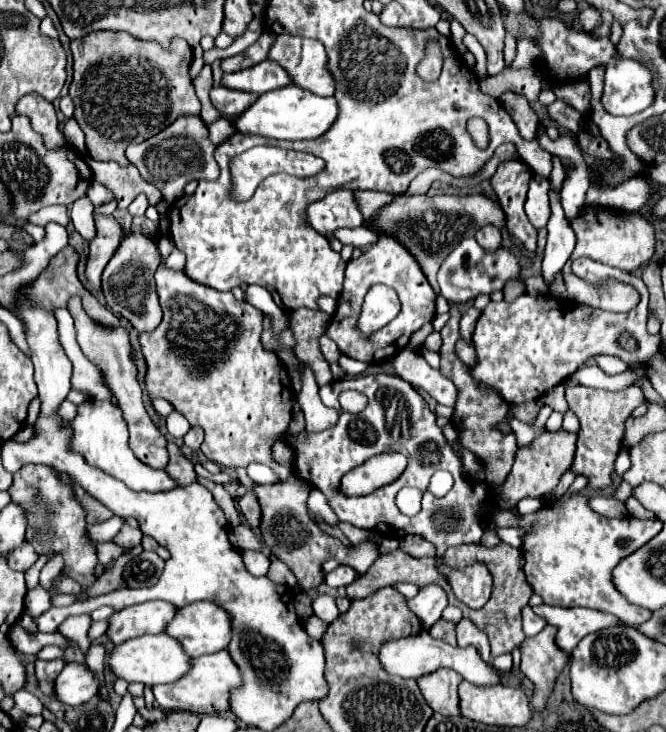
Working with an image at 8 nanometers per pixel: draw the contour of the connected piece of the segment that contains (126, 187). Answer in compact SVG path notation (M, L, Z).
M84 155L84 161L92 169L92 179L102 183L106 189L110 189L114 193L114 197L118 199L118 221L125 229L126 235L131 233L132 217L127 208L130 205L130 199L134 197L134 191L146 193L150 199L150 205L154 207L162 199L157 187L152 187L150 183L144 183L144 179L140 179L140 173L138 173L138 169L134 169L134 165L120 169L112 161L110 163L98 163L98 161L90 159L88 155Z

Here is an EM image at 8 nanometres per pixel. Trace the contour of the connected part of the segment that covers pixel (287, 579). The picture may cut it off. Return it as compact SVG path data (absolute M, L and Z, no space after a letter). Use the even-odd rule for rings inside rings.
M272 557L272 565L270 565L270 573L268 577L274 581L274 583L284 583L286 587L294 587L296 585L296 577L292 575L292 571L288 567L284 567L276 557Z

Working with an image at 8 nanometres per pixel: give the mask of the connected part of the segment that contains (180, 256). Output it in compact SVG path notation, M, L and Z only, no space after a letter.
M175 247L172 253L164 260L166 267L181 270L185 265L185 255L177 247Z

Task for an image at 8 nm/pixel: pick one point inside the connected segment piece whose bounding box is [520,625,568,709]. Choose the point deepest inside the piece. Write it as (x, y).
(541, 660)

